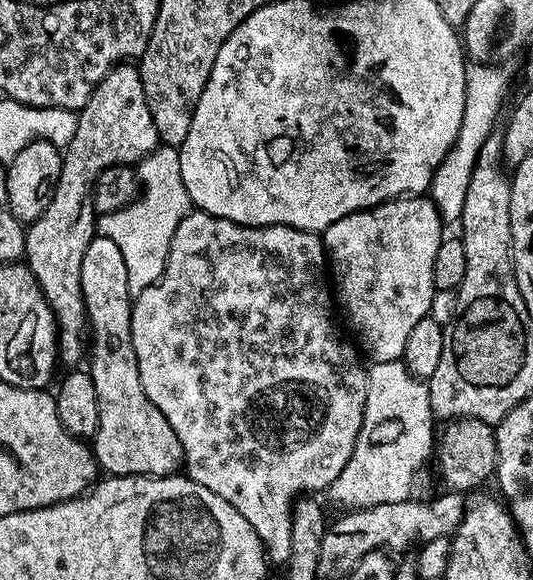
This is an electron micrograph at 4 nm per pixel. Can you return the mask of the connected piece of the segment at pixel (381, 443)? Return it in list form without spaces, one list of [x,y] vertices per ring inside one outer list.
[[[403,359],[382,362],[381,364],[373,363],[371,367],[368,368],[368,385],[366,386],[364,417],[362,418],[360,433],[354,442],[354,450],[350,454],[350,462],[346,462],[342,474],[338,474],[338,478],[334,478],[334,482],[328,485],[326,496],[329,496],[329,498],[340,507],[340,510],[369,508],[370,506],[385,504],[386,502],[402,502],[403,500],[409,499],[409,497],[413,495],[412,487],[416,484],[416,475],[419,474],[420,467],[422,467],[431,456],[432,459],[434,456],[434,432],[432,436],[432,423],[434,423],[434,417],[432,415],[432,407],[430,406],[430,398],[428,397],[427,383],[425,383],[421,377],[412,375],[411,370],[404,365]]]

